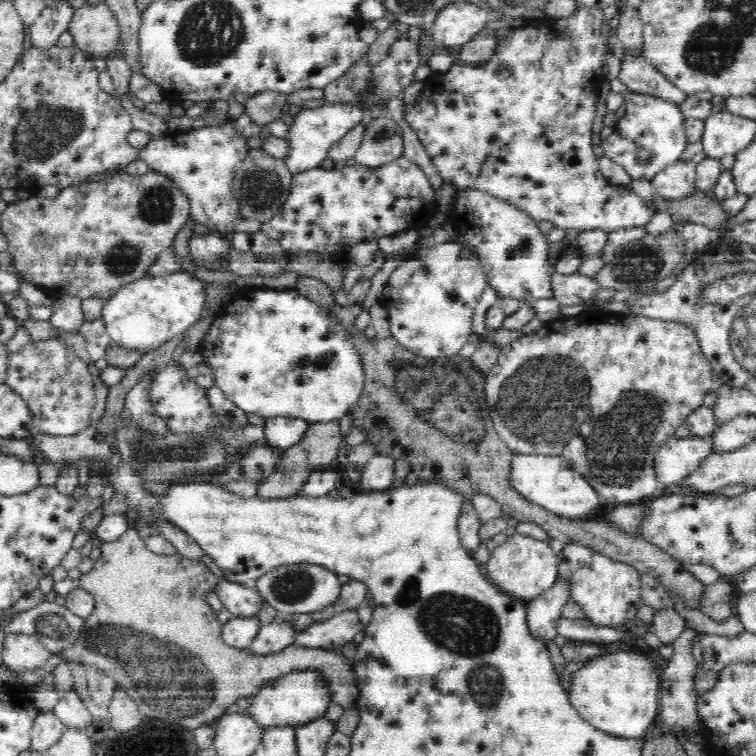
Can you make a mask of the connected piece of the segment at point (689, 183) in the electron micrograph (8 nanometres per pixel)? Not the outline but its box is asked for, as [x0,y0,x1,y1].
[652,162,698,200]

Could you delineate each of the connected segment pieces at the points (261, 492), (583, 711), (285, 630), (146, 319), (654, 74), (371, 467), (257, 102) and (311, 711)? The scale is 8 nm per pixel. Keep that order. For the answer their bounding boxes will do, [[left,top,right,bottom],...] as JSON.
[[254,422,344,501],[569,652,660,740],[247,615,295,656],[100,271,205,353],[619,55,688,107],[358,455,394,493],[245,93,286,128],[244,674,331,729]]

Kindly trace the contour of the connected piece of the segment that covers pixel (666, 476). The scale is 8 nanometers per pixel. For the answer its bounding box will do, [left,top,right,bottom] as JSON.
[655,438,712,486]

